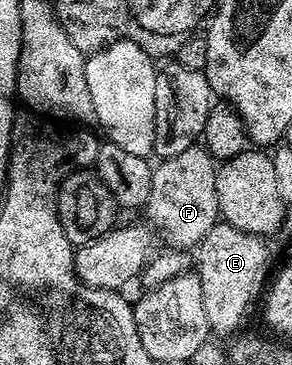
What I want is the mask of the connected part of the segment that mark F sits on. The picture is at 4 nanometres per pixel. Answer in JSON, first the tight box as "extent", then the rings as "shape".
{"extent":[144,142,220,249],"shape":[[[195,142],[188,150],[180,150],[180,154],[159,159],[157,163],[152,174],[152,194],[148,194],[144,209],[145,219],[160,236],[162,231],[169,247],[193,249],[202,243],[204,234],[208,234],[220,220],[216,198],[216,161],[205,146]]]}

